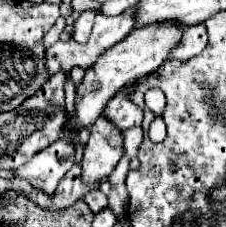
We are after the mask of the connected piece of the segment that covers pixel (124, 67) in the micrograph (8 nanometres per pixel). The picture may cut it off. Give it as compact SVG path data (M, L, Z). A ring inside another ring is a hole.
M155 22L151 26L135 28L123 42L115 44L111 50L107 50L107 54L99 56L95 66L87 70L83 84L77 88L77 102L75 102L77 110L75 116L71 116L71 126L83 128L93 124L101 116L109 98L113 98L127 82L135 82L135 78L141 78L143 74L149 74L151 70L159 68L167 60L171 50L179 46L181 36L183 36L183 24Z

